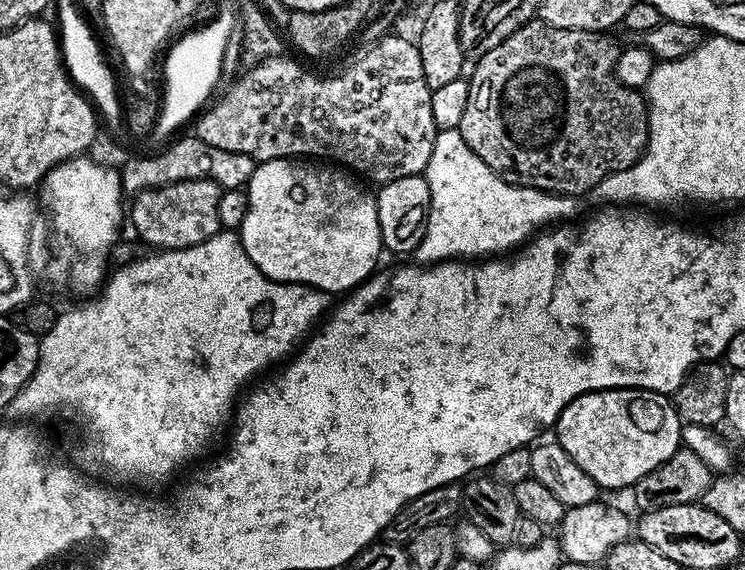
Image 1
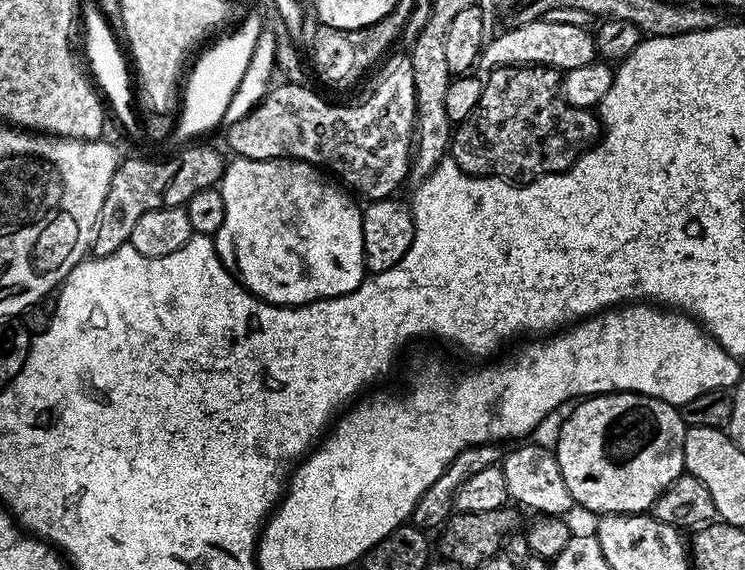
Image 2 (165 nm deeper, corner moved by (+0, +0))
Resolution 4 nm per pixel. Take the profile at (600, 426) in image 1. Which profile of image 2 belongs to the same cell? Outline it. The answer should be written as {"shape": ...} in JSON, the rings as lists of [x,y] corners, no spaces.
{"shape":[[[605,392],[581,399],[566,418],[554,449],[573,501],[588,512],[644,514],[684,472],[686,425],[681,409],[640,392]]]}

